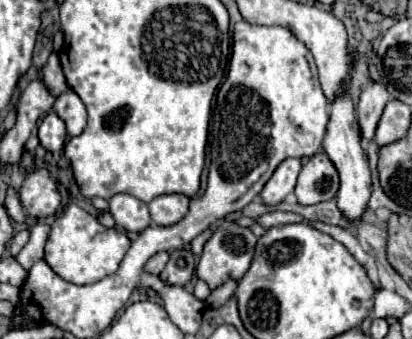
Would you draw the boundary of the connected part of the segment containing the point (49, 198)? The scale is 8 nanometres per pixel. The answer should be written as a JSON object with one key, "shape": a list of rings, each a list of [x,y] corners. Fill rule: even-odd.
{"shape":[[[48,169],[28,171],[20,187],[20,203],[28,215],[40,219],[50,217],[60,207],[58,183]]]}

